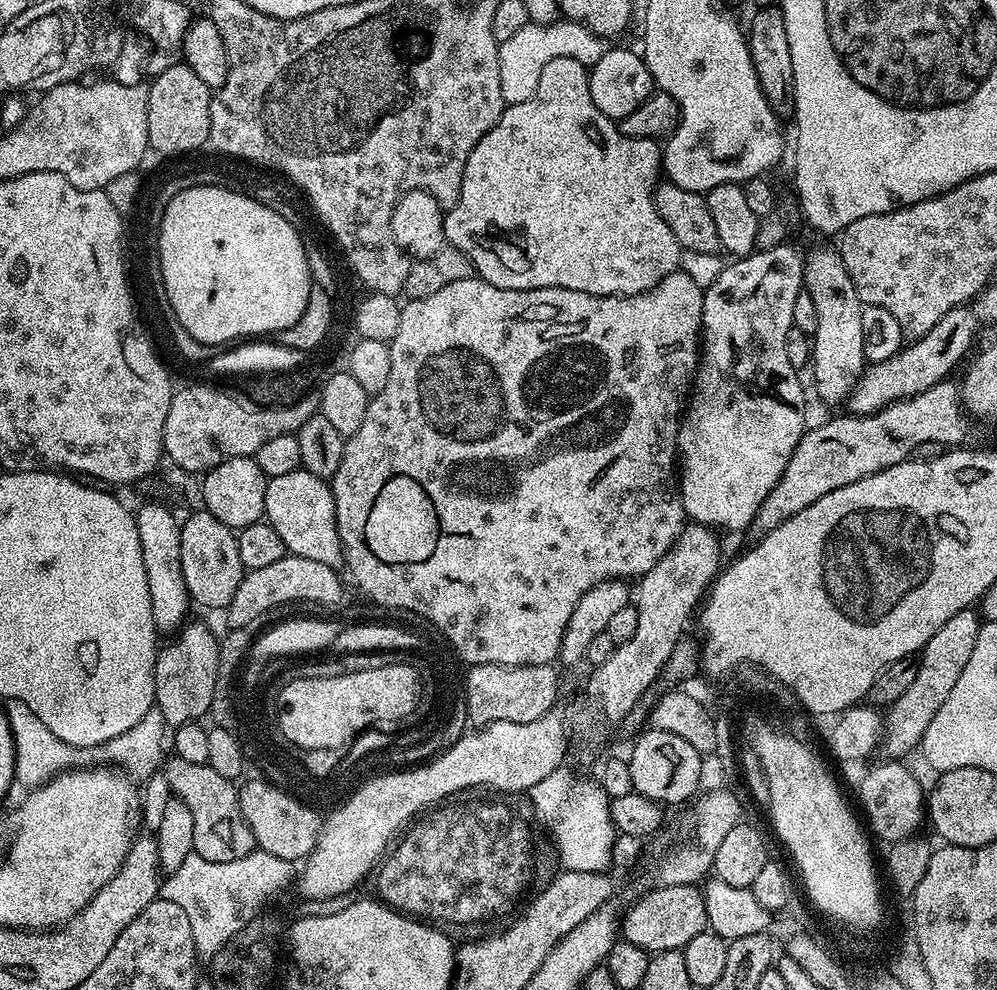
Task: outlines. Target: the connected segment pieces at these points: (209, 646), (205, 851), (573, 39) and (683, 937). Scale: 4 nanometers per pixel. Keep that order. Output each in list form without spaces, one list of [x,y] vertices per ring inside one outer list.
[[[185,623],[168,645],[156,653],[156,703],[154,708],[173,729],[183,724],[195,724],[209,715],[218,674],[218,636],[204,624]]]
[[[173,755],[171,759],[163,765],[162,775],[172,791],[169,793],[190,806],[190,815],[194,818],[193,852],[210,862],[234,862],[234,858],[246,858],[246,854],[256,848],[256,839],[240,809],[237,785],[222,778],[222,774],[218,774],[218,770],[208,763],[186,762],[178,755]]]
[[[557,18],[551,24],[533,24],[529,22],[518,30],[518,34],[499,41],[500,77],[502,78],[502,98],[505,105],[526,102],[538,90],[538,78],[542,78],[542,70],[553,58],[574,58],[585,66],[591,66],[602,58],[606,44],[599,36],[574,20]]]
[[[697,885],[653,887],[652,892],[636,900],[622,916],[622,936],[634,946],[642,946],[650,954],[679,948],[683,950],[694,934],[706,931],[704,893]]]

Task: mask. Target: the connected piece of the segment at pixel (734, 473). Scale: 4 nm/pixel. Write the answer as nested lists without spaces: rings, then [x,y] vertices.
[[[780,244],[773,248],[751,252],[749,256],[733,259],[731,262],[725,263],[723,275],[704,288],[704,305],[702,306],[702,322],[700,323],[702,347],[698,352],[698,375],[695,377],[694,387],[690,392],[690,410],[683,413],[680,433],[676,439],[678,491],[680,501],[684,504],[684,515],[691,523],[702,524],[706,528],[719,530],[721,533],[740,532],[743,528],[745,530],[751,529],[756,512],[762,506],[762,502],[766,502],[770,490],[774,490],[778,478],[782,478],[783,468],[790,462],[798,442],[803,438],[806,431],[806,423],[804,424],[804,388],[800,385],[801,373],[794,366],[790,366],[790,357],[786,354],[786,338],[792,329],[794,298],[798,298],[798,294],[804,287],[805,253],[803,251],[784,252],[785,250],[785,245]]]

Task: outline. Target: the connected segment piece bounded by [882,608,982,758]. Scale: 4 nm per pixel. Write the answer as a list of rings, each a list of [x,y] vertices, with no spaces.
[[[967,608],[954,614],[954,618],[948,619],[935,632],[934,638],[926,642],[926,646],[919,653],[918,675],[914,678],[910,690],[906,690],[906,694],[902,694],[902,698],[898,698],[898,702],[894,702],[892,707],[887,709],[886,731],[882,736],[882,752],[888,755],[885,757],[904,758],[911,748],[919,749],[920,740],[926,734],[926,726],[930,726],[930,718],[938,714],[942,702],[946,702],[950,690],[954,690],[958,678],[962,678],[962,670],[974,651],[974,642],[978,642],[981,623],[979,611]]]

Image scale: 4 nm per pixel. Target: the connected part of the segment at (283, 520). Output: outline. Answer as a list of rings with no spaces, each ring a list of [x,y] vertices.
[[[303,470],[271,477],[266,486],[264,515],[266,523],[274,526],[274,530],[278,530],[285,549],[291,555],[311,558],[313,562],[322,562],[335,569],[339,569],[344,564],[344,548],[340,544],[338,526],[336,525],[336,499],[332,496],[329,481]]]

